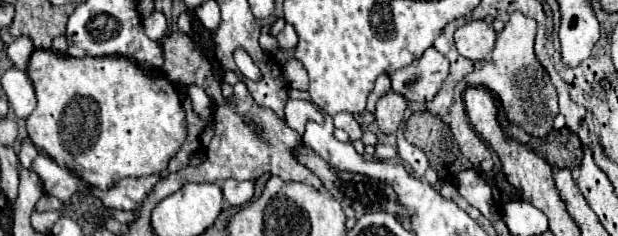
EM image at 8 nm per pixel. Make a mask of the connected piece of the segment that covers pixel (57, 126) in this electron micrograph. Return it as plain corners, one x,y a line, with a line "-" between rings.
36,50
32,54
32,58
30,58
30,64
28,64
28,76
30,76
32,84
34,84
36,98
38,98
36,110
26,118
30,140
40,150
44,150
58,166
74,170
84,182
88,182
94,188
110,190
118,180
122,180
126,176
160,174
168,166
168,162
172,160
172,154
176,154
176,150
184,142
184,110
182,110
182,104
178,100
176,90
172,88
172,84
168,82
168,78
162,72
156,72
154,76
146,76
142,70
138,70
136,66
132,66
126,58
88,58
88,56
86,58
70,58
70,56
58,56
52,50

